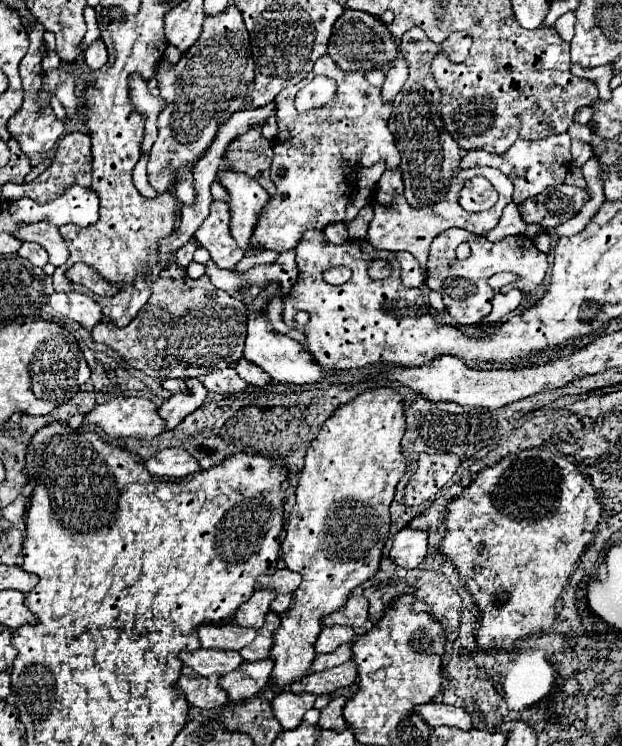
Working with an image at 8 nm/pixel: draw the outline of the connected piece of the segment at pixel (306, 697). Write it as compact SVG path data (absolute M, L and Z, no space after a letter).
M283 690L283 694L277 694L273 700L273 714L285 730L295 730L303 722L303 714L313 708L315 698L315 694L293 694Z

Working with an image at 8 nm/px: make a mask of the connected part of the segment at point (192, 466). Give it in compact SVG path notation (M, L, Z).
M169 448L169 450L161 450L159 454L153 454L147 462L145 462L147 470L153 476L167 476L167 478L181 478L187 474L193 474L199 470L197 460L181 448Z

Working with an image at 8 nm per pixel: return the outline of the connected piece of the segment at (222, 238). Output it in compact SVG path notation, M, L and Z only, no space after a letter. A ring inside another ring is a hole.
M213 202L209 218L199 226L195 238L203 248L209 250L217 268L235 270L243 252L235 244L229 230L229 206L225 202Z

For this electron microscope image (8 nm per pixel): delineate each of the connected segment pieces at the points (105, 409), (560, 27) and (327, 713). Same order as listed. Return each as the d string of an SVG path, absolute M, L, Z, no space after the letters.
M113 398L85 414L85 424L99 426L111 438L155 438L163 432L157 406L147 398Z
M567 12L555 22L555 28L565 42L569 42L573 38L573 26L575 26L575 12Z
M337 696L333 698L323 710L321 710L321 720L319 726L321 728L335 728L335 730L343 730L347 728L347 722L343 718L343 706L345 706L345 698Z

